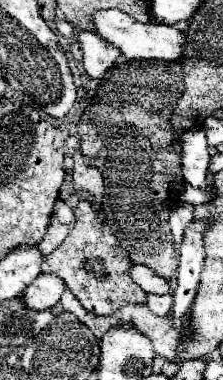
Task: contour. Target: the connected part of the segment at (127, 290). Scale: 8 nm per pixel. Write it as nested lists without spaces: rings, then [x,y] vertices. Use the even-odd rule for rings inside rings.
[[[80,201],[74,209],[76,225],[70,235],[42,261],[42,273],[52,273],[64,279],[66,287],[76,295],[82,307],[96,315],[112,315],[124,305],[146,305],[142,291],[130,277],[130,257],[122,251],[112,229],[92,209],[90,201]]]

